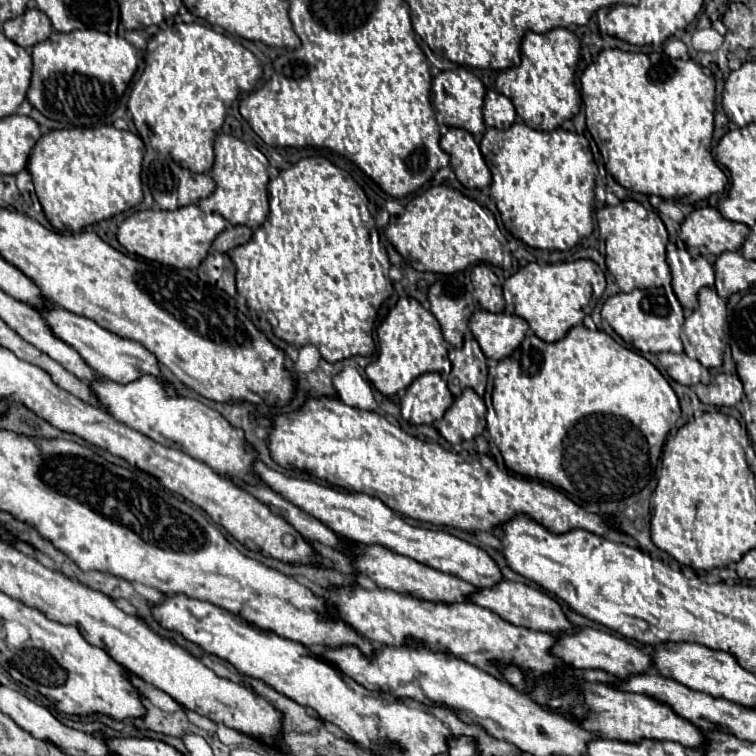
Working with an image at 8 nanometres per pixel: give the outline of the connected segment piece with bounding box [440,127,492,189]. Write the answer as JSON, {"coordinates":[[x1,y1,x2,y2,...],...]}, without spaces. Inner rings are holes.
{"coordinates":[[448,127,440,139,440,147,450,155,450,165,464,187,482,189,490,185,490,169,482,159,478,143,466,129]]}

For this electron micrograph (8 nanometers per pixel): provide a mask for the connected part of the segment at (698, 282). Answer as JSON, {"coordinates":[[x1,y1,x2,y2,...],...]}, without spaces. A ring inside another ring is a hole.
{"coordinates":[[674,243,666,247,666,260,672,271,672,289,686,311,698,307,698,291,702,287,714,287,714,265,708,263,702,255,690,255,686,249,678,249]]}

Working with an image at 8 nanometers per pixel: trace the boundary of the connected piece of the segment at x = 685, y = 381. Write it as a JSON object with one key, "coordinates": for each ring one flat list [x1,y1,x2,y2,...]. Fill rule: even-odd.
{"coordinates":[[660,353,658,355,662,367,666,369,666,373,678,381,678,383,686,386,694,386,698,383,710,383,709,371,700,365,696,359,690,359,686,353]]}

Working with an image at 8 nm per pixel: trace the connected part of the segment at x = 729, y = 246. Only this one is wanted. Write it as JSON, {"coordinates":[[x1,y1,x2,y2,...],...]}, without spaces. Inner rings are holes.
{"coordinates":[[700,207,700,209,694,209,686,219,684,223,681,224,680,228,680,239,690,245,690,247,696,247,702,255,720,255,724,251,738,251,742,247,742,243,746,241,746,235,750,233,748,225,744,223,734,223,734,221,728,221,724,219,718,209,714,207]]}

